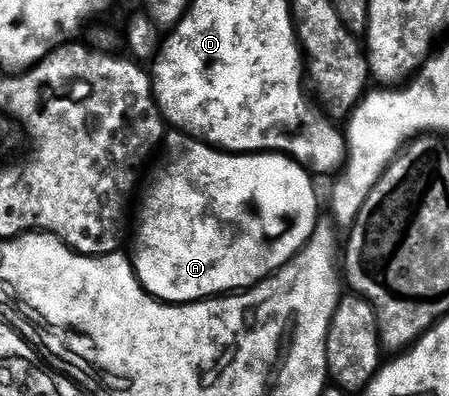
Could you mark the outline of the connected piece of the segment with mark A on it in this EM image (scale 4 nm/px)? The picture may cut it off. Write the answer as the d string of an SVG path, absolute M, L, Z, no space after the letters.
M172 131L166 137L166 150L164 166L156 173L152 186L145 188L144 202L138 205L138 224L134 229L134 241L136 237L136 253L134 252L134 264L138 279L144 285L144 290L160 301L166 301L169 305L191 305L193 301L206 301L221 295L228 295L235 291L247 291L253 285L260 284L289 261L296 258L305 245L312 240L318 232L316 225L320 221L320 197L316 194L316 185L313 174L305 169L299 161L282 153L226 153L222 149L209 145L208 142L193 137L183 131Z

